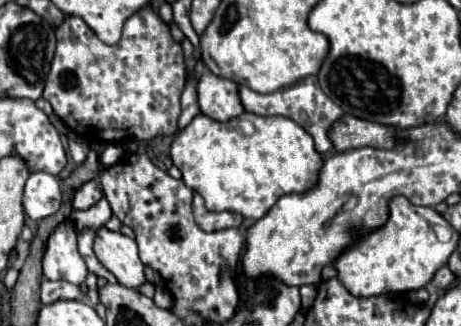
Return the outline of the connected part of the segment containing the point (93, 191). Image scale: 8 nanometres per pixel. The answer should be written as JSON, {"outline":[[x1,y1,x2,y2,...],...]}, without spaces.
{"outline":[[90,180,90,182,86,182,86,184,76,192,72,206,74,206,76,210,86,210,86,208,90,208,92,204,96,204,102,196,104,196,104,194,102,194,98,182,96,182,96,180]]}

